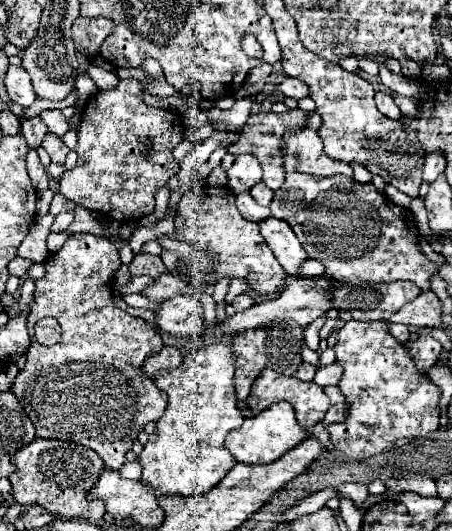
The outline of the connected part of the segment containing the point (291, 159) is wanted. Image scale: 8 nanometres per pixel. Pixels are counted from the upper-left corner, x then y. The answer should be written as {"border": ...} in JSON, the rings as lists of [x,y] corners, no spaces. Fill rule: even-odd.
{"border":[[[303,129],[297,135],[285,135],[285,171],[287,173],[309,173],[309,175],[345,175],[353,177],[353,169],[343,163],[335,161],[325,155],[323,141],[319,139],[317,131]]]}

